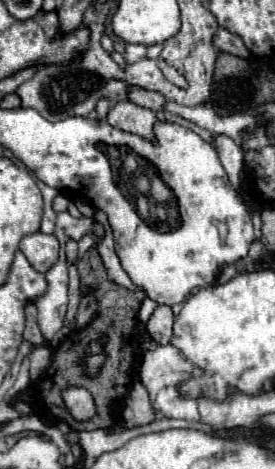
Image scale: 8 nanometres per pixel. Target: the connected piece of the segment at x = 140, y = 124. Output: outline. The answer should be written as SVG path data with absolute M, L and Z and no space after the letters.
M128 100L118 102L108 112L110 126L124 130L124 132L130 132L130 134L138 134L148 142L156 142L156 138L154 138L154 124L156 122L158 122L158 118L152 110L140 108Z

